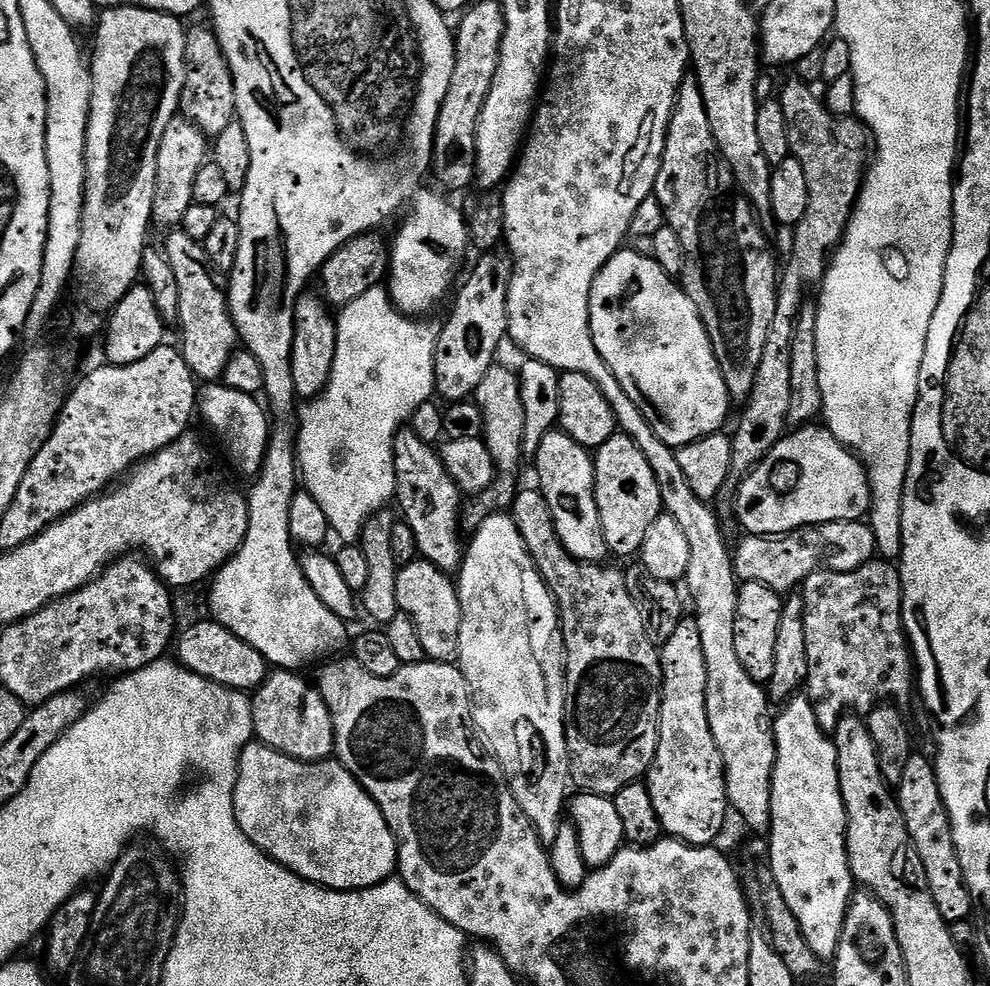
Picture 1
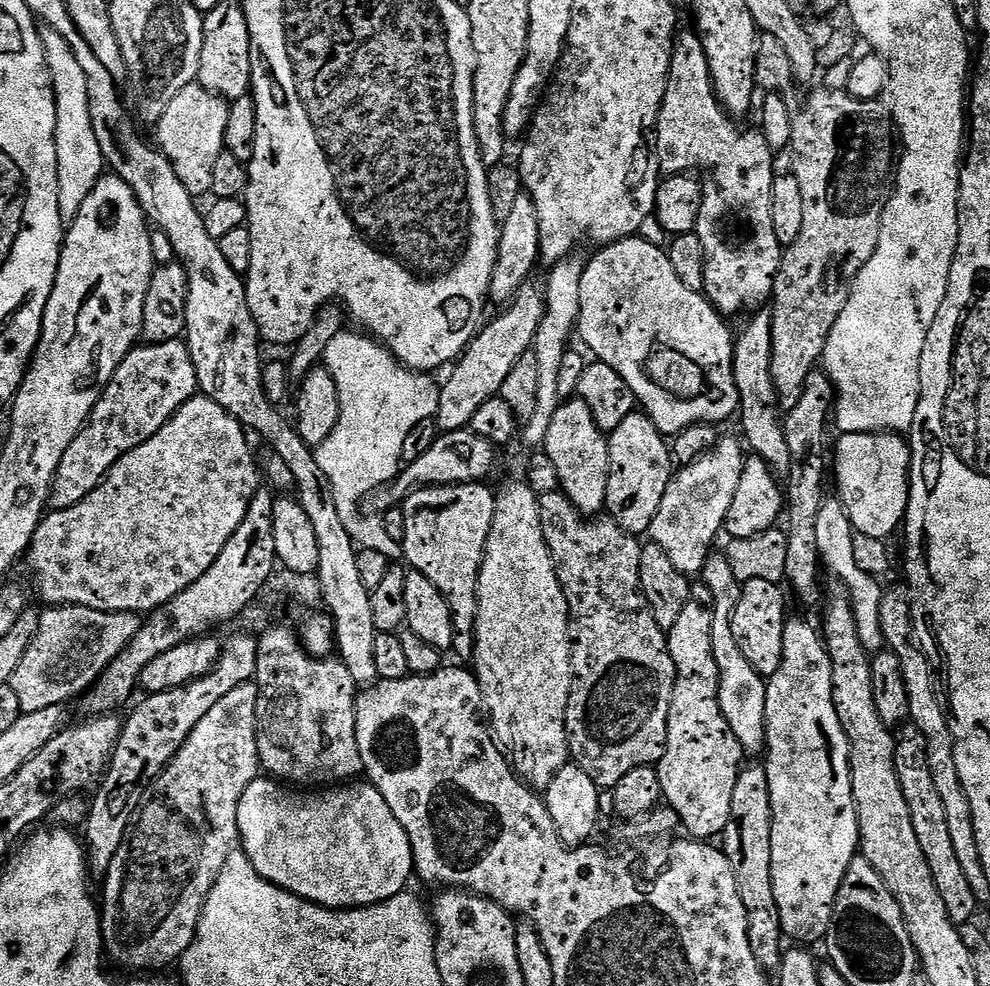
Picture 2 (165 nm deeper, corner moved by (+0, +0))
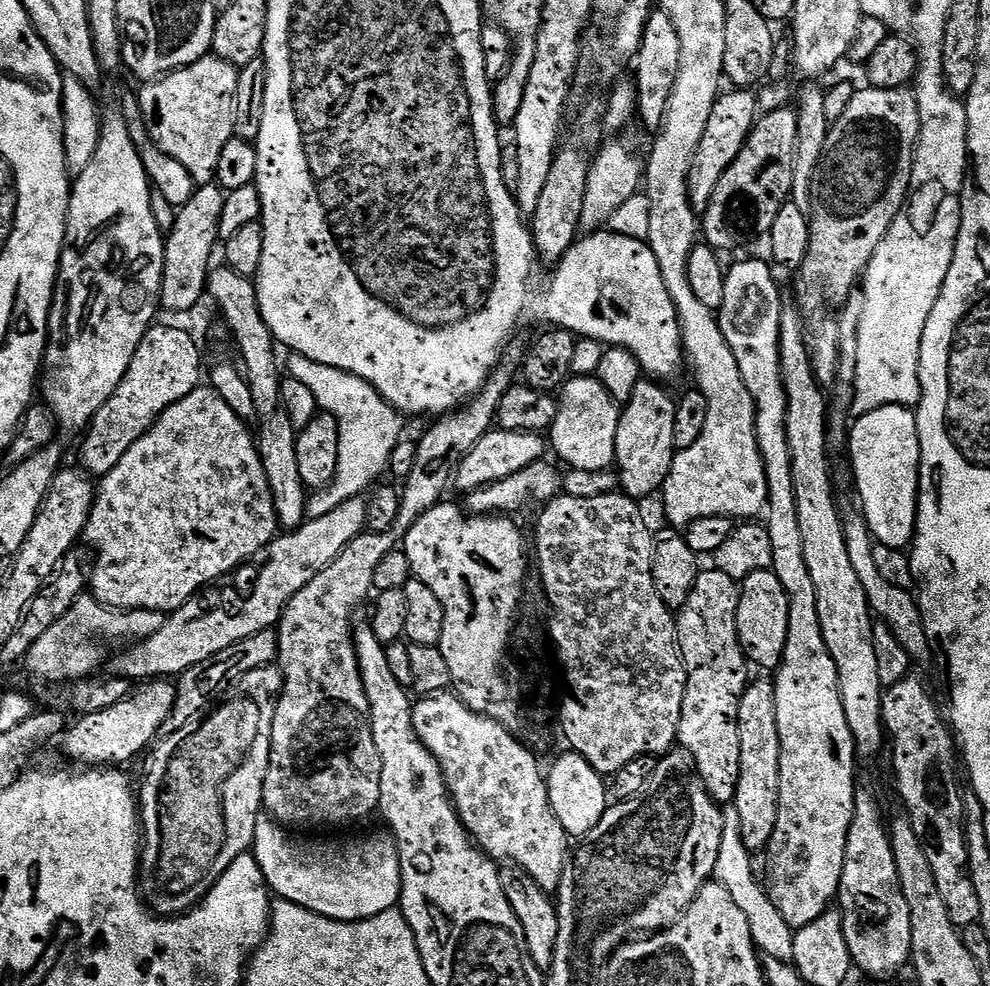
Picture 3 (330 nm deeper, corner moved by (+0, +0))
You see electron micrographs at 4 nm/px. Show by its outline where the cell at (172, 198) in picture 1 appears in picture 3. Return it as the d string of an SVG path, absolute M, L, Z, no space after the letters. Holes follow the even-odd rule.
M209 54L177 72L145 83L138 92L152 141L170 158L182 162L197 186L215 181L222 146L234 138L234 98L239 77L239 71L230 62Z

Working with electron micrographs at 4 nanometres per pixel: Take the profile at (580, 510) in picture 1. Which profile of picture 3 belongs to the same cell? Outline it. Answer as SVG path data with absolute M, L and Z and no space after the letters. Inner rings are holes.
M572 376L558 393L556 417L550 429L551 451L553 448L568 463L569 469L609 471L616 462L616 439L621 411L621 405L617 404L610 390L606 390L606 386L595 376Z

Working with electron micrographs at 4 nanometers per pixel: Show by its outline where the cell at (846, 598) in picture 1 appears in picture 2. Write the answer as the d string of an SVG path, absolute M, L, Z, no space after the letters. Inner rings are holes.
M839 498L825 499L822 510L818 514L818 550L820 558L825 569L828 568L845 584L846 595L852 601L852 609L856 611L856 629L859 632L859 640L864 644L865 651L875 654L885 647L884 635L881 632L881 606L885 589L880 588L881 581L877 577L866 574L866 570L861 570L858 566L858 558L856 557L856 537L857 533L852 526L852 519L848 517L844 511L844 503Z

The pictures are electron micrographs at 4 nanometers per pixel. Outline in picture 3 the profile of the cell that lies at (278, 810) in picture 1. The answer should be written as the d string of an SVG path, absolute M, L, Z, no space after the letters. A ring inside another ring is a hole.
M261 818L256 823L250 849L262 870L265 884L279 899L294 902L331 920L365 920L399 905L400 855L391 835L366 837L360 844L360 860L348 860L347 854L340 848L331 848L330 845L319 844L316 840L299 840L288 832L291 831L285 825L278 824L271 818Z

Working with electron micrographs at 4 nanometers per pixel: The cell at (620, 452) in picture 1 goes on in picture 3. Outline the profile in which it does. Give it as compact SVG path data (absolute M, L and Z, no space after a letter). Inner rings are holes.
M641 378L630 394L630 402L623 405L618 422L616 462L618 484L623 495L633 498L652 496L664 487L664 479L678 449L674 442L674 418L677 401L655 379Z

